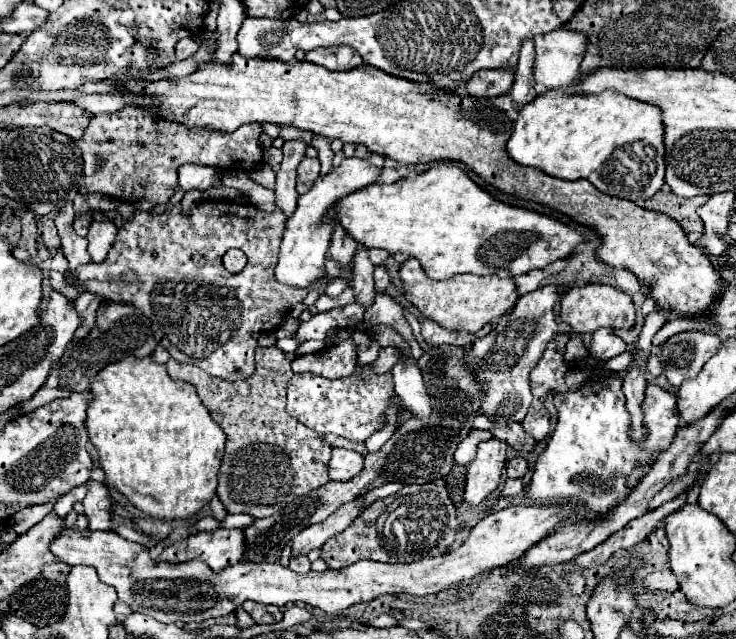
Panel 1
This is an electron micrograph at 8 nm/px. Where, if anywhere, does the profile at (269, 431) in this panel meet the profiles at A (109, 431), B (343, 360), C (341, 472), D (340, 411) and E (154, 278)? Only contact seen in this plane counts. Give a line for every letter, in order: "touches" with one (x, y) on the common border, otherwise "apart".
A: touches (211, 418)
B: touches (292, 368)
C: touches (327, 464)
D: touches (293, 416)
E: touches (219, 376)

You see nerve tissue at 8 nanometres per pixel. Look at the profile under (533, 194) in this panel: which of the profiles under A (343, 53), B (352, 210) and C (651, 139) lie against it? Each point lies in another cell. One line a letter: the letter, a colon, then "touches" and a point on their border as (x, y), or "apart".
A: touches (330, 68)
B: touches (446, 159)
C: touches (562, 178)

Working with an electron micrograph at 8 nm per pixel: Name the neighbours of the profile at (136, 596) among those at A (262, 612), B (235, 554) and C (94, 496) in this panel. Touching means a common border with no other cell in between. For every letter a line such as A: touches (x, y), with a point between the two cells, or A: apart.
A: touches (261, 603)
B: touches (200, 561)
C: touches (99, 530)

